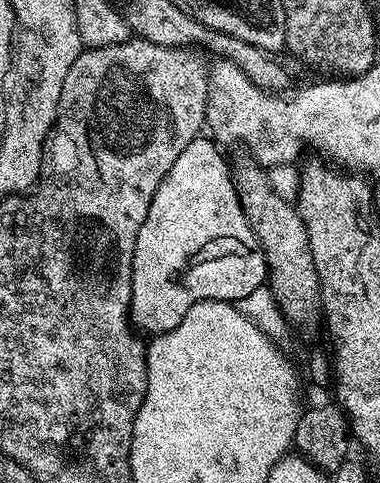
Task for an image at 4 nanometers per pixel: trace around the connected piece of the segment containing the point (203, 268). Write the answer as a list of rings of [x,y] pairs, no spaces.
[[[205,134],[189,143],[187,150],[175,158],[175,166],[167,170],[163,182],[159,182],[151,210],[147,210],[143,226],[139,226],[133,255],[129,318],[142,333],[160,334],[175,330],[191,306],[204,300],[240,302],[266,283],[265,251],[247,222],[241,199],[237,196],[237,187],[233,185],[231,166],[221,157],[216,146]]]

